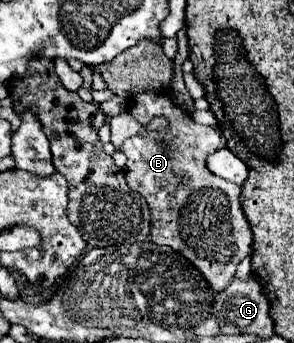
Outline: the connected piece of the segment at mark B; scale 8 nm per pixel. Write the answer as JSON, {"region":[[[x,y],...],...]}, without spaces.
{"region":[[[162,91],[134,95],[128,111],[142,125],[156,115],[164,115],[170,121],[166,131],[142,131],[120,147],[128,157],[124,169],[126,183],[132,191],[146,197],[152,211],[152,243],[180,251],[202,271],[212,291],[222,291],[230,283],[236,265],[252,251],[252,229],[238,201],[242,187],[214,177],[206,167],[206,157],[216,149],[226,147],[222,131],[198,125],[170,99],[168,93]]]}

